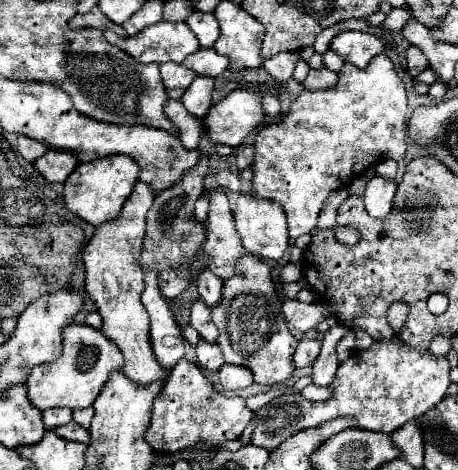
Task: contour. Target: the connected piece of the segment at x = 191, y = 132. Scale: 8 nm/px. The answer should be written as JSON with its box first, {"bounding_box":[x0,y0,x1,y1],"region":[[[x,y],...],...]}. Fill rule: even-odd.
{"bounding_box":[165,99,205,149],"region":[[[171,99],[167,105],[165,105],[165,115],[179,127],[179,139],[181,139],[181,145],[185,149],[197,149],[199,145],[199,139],[201,135],[205,133],[205,127],[203,127],[203,121],[195,115],[191,115],[181,101],[175,101]]]}

